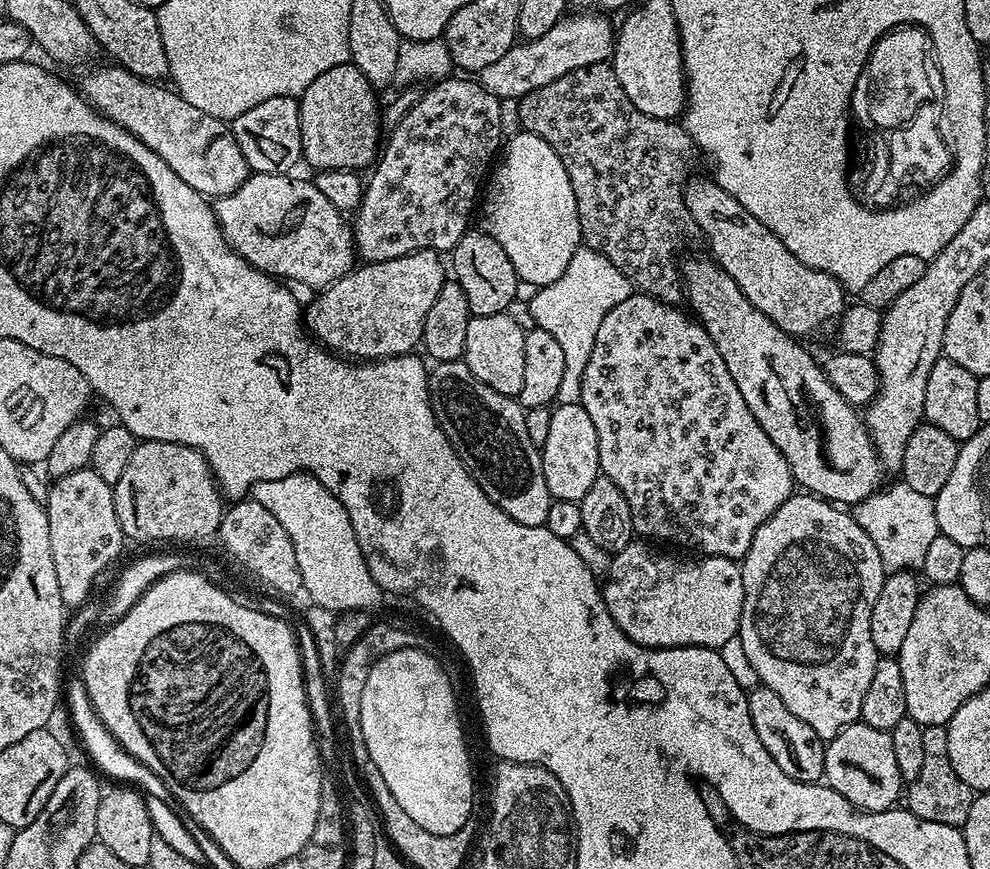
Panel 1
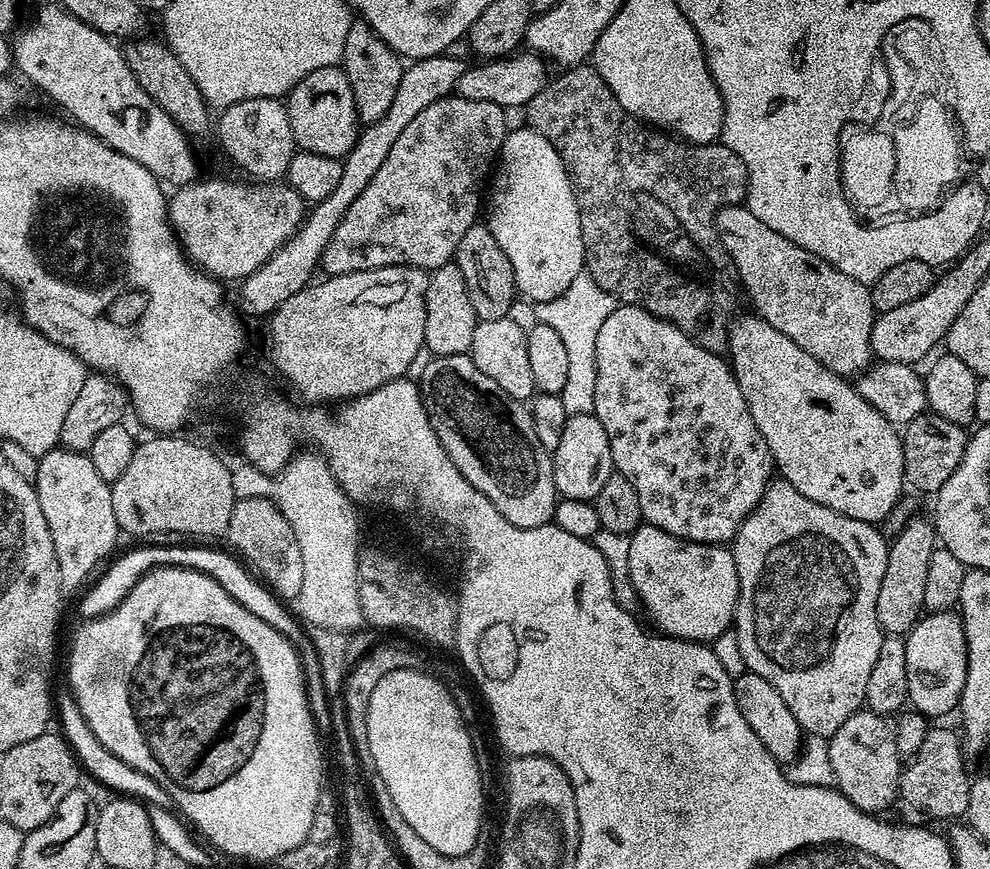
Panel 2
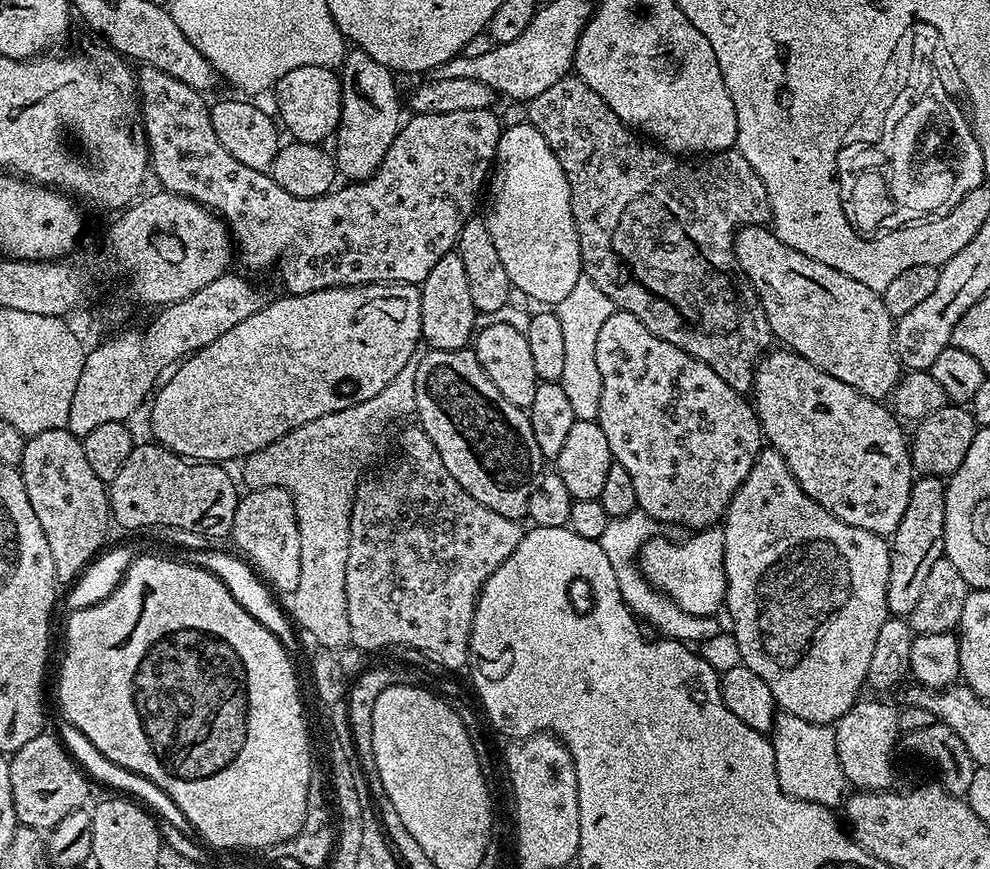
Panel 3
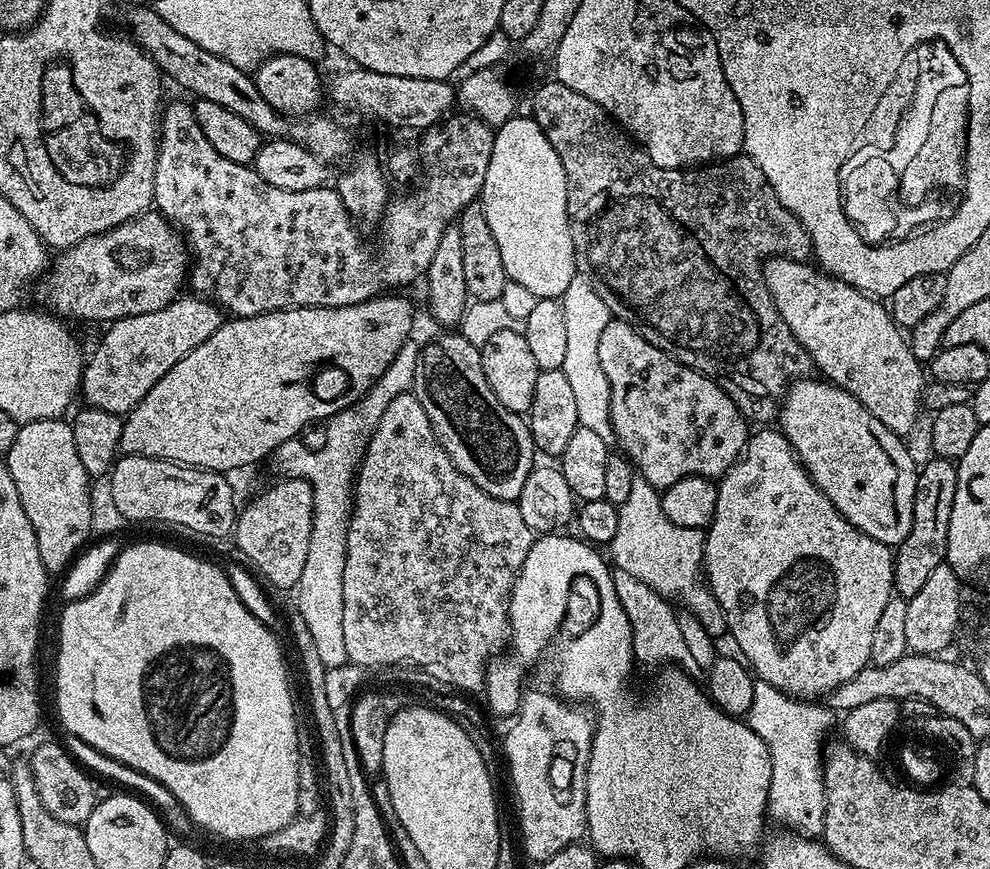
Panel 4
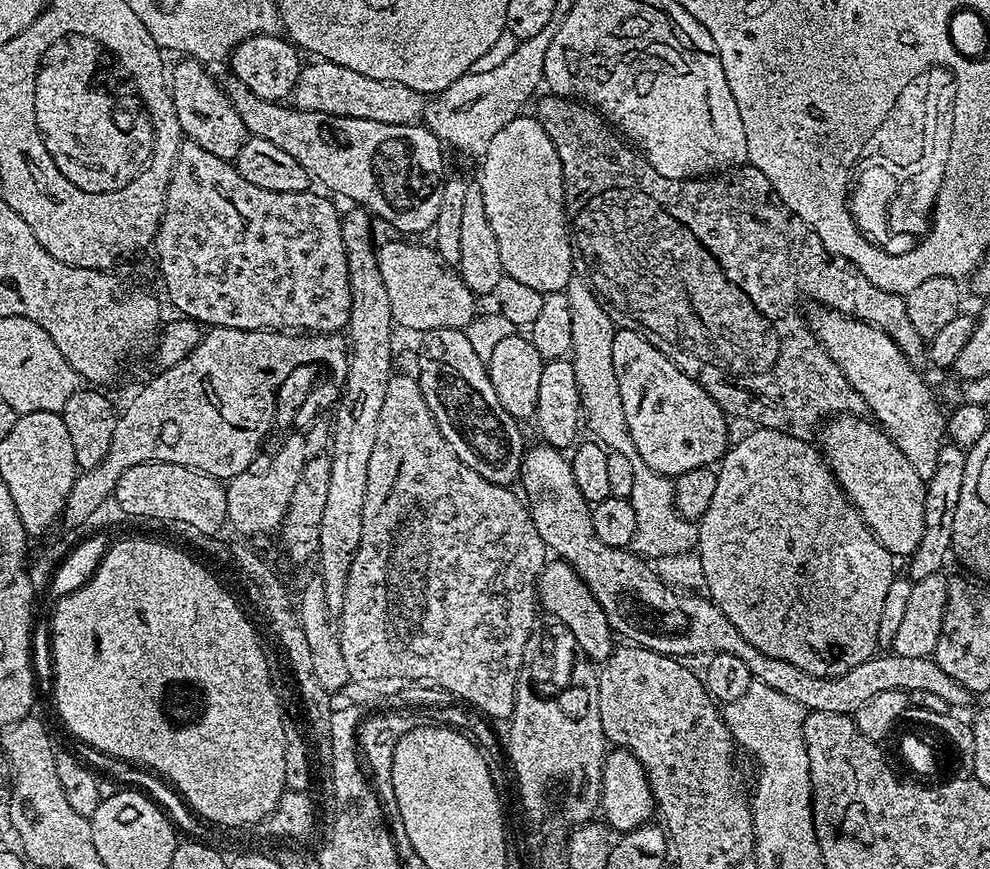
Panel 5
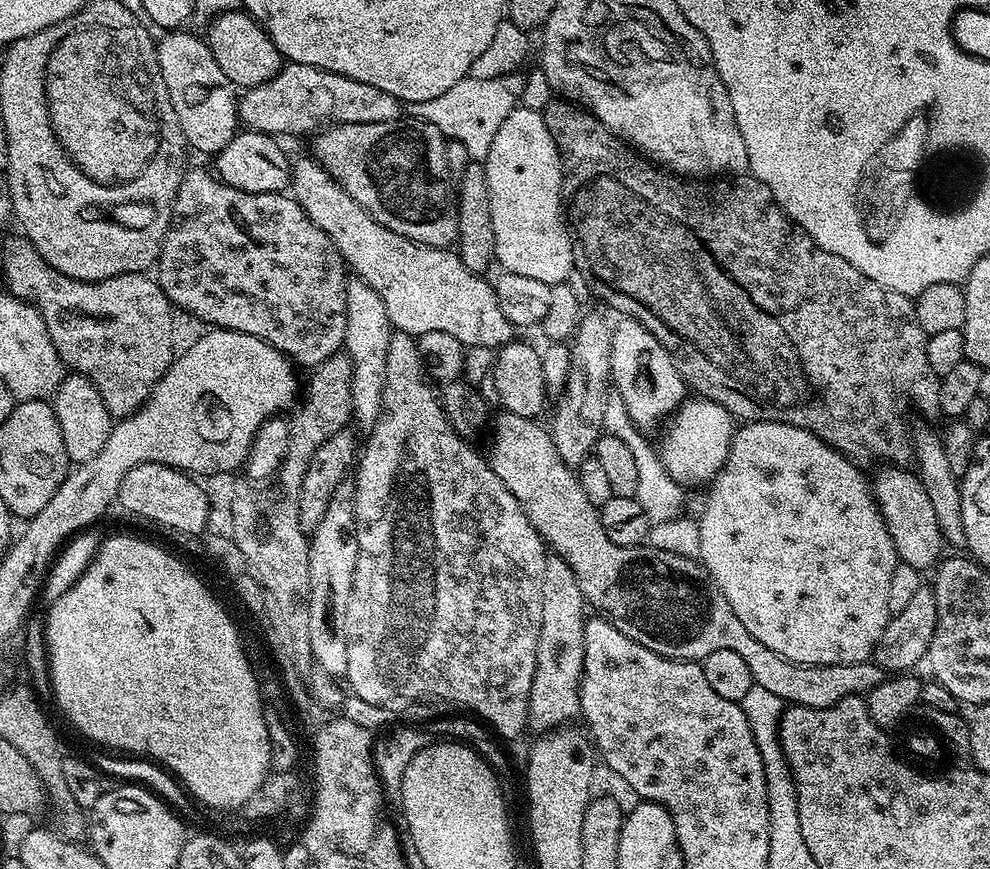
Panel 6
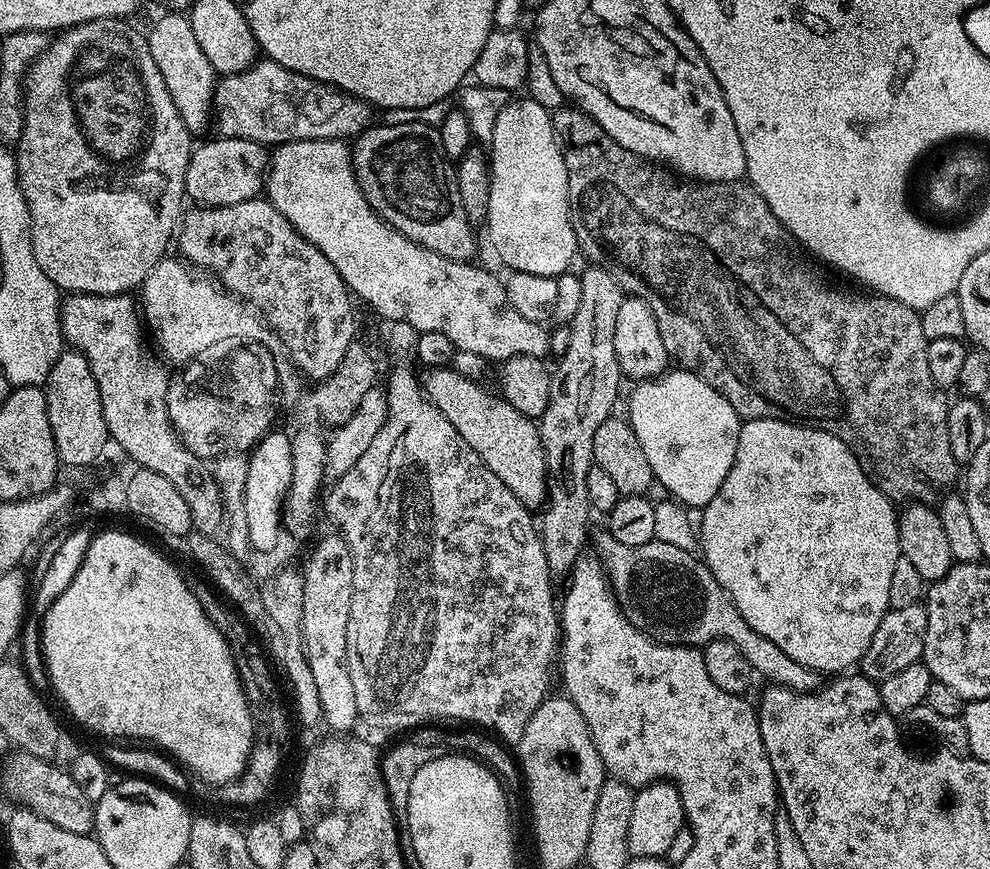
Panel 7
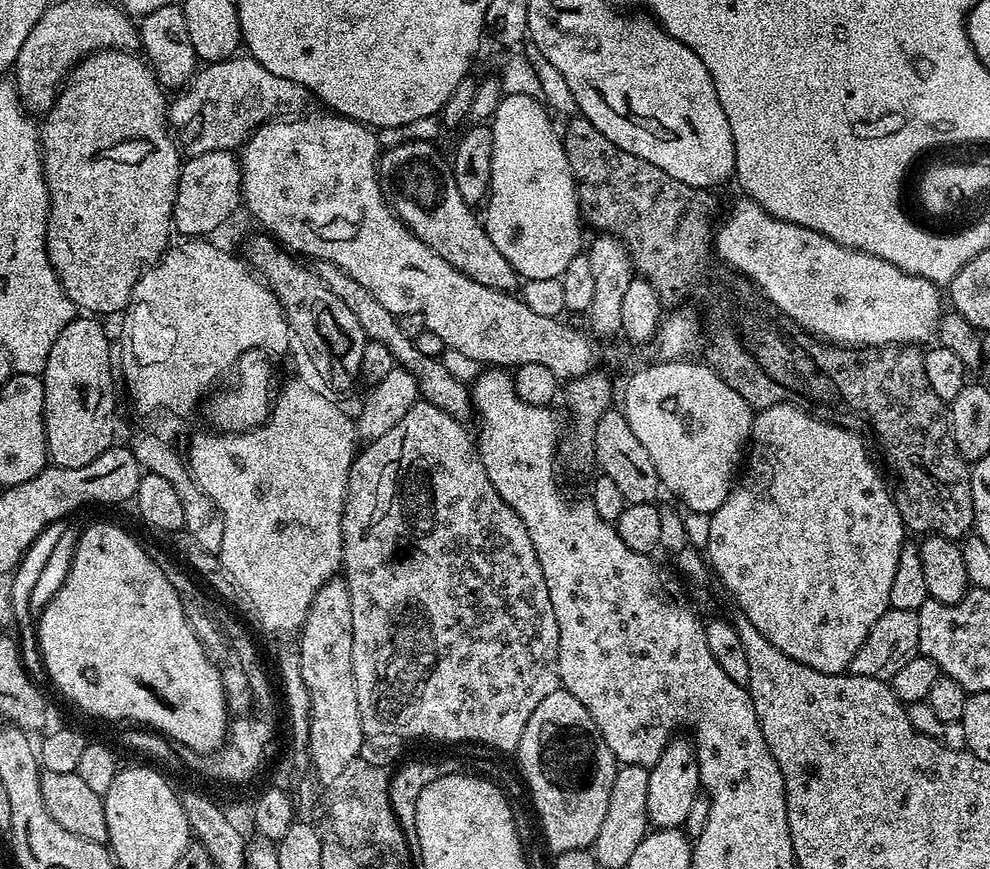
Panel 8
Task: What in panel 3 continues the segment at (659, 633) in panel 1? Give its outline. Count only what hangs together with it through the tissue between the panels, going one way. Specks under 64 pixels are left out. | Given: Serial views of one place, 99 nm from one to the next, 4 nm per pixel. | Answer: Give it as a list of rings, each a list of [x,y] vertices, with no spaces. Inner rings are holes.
[[[713,526],[703,530],[696,530],[685,544],[675,544],[667,540],[663,534],[650,537],[640,551],[640,573],[653,588],[666,595],[675,602],[680,609],[691,616],[716,616],[725,607],[728,594],[728,579],[726,578],[726,566],[724,565],[724,551],[726,550],[726,538],[723,527]]]

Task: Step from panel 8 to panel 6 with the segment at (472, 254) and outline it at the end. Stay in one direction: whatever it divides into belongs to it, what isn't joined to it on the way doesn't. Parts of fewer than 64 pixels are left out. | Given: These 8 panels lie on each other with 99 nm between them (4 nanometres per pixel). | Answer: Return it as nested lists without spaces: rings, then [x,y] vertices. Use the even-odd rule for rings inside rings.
[[[401,118],[394,122],[370,122],[369,124],[334,124],[315,133],[313,140],[316,141],[313,142],[310,152],[314,159],[326,169],[330,174],[330,178],[334,178],[334,182],[338,186],[342,186],[342,190],[346,190],[346,194],[350,194],[350,198],[354,198],[354,202],[358,202],[358,206],[362,206],[367,210],[382,226],[386,226],[394,234],[402,234],[402,238],[410,238],[416,244],[425,244],[431,248],[451,249],[453,245],[457,243],[457,193],[454,191],[453,177],[450,175],[448,167],[446,166],[446,139],[444,135],[439,132],[437,126],[432,125],[424,119],[415,118]]]

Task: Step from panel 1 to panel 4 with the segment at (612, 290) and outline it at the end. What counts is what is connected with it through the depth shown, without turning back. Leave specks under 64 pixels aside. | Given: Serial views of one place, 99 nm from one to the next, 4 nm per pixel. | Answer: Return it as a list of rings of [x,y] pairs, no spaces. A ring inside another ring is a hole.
[[[579,274],[570,282],[570,286],[566,286],[562,303],[566,314],[566,362],[563,372],[574,393],[577,422],[579,427],[594,430],[594,434],[608,440],[612,436],[612,423],[608,420],[610,382],[606,382],[606,374],[598,362],[598,341],[602,338],[602,330],[606,330],[613,320],[613,314],[590,281]]]

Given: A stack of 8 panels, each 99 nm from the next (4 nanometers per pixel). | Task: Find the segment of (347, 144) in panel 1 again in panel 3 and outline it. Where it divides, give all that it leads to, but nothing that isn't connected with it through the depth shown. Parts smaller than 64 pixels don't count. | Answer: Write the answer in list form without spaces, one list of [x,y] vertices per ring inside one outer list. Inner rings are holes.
[[[298,66],[298,70],[290,70],[290,74],[286,74],[276,83],[274,95],[276,95],[276,108],[280,111],[280,116],[278,115],[279,123],[287,135],[288,132],[292,135],[289,137],[293,141],[302,144],[323,145],[325,143],[324,139],[327,136],[329,139],[335,133],[338,125],[340,125],[342,90],[340,89],[339,75],[331,68],[323,68],[322,66]]]

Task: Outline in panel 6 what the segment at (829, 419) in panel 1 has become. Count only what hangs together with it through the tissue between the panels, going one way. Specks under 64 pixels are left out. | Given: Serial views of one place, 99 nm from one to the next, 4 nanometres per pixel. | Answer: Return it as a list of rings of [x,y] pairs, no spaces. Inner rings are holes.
[[[884,466],[871,481],[870,491],[876,498],[886,530],[896,547],[899,563],[909,564],[912,568],[930,570],[937,567],[941,559],[940,551],[946,548],[944,535],[940,532],[938,518],[934,518],[934,505],[926,495],[926,486],[915,471],[907,472],[904,466]]]

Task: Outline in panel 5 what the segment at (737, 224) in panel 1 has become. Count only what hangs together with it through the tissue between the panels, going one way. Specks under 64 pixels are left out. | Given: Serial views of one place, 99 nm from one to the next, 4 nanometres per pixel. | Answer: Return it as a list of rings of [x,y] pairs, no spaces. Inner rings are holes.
[[[823,306],[813,309],[806,319],[818,343],[828,351],[838,370],[842,370],[846,382],[854,386],[867,411],[873,412],[875,423],[906,454],[910,466],[918,470],[923,480],[930,479],[938,466],[938,452],[946,443],[946,412],[940,409],[931,386],[916,373],[917,365],[911,364],[890,334],[881,328]]]

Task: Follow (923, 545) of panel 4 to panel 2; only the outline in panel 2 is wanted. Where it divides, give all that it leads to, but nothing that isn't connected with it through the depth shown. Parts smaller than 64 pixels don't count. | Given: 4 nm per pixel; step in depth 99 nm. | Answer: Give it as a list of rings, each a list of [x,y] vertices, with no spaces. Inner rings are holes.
[[[909,519],[908,523],[895,533],[888,546],[886,574],[882,574],[882,586],[878,586],[878,626],[889,636],[907,637],[925,611],[926,569],[930,566],[930,554],[938,546],[936,530],[931,519]]]

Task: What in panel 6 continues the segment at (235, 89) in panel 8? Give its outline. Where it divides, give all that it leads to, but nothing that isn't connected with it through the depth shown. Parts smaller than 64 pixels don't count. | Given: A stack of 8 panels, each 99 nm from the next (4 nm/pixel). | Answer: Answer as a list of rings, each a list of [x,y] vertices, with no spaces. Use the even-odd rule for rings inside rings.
[[[291,62],[285,63],[270,82],[247,89],[238,100],[240,124],[245,129],[277,138],[315,134],[334,124],[394,122],[401,119],[400,108],[401,101],[374,86],[354,82],[354,78],[330,70]]]

